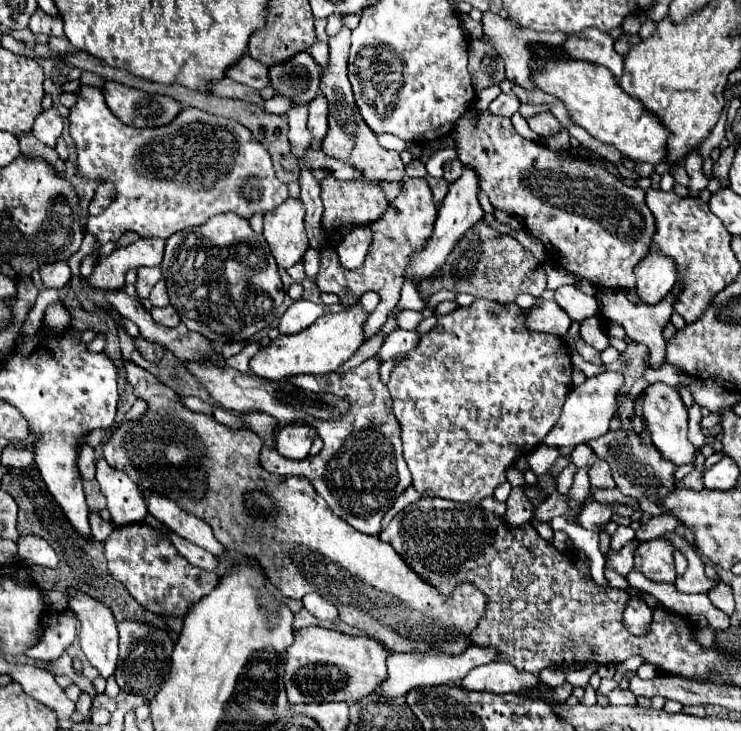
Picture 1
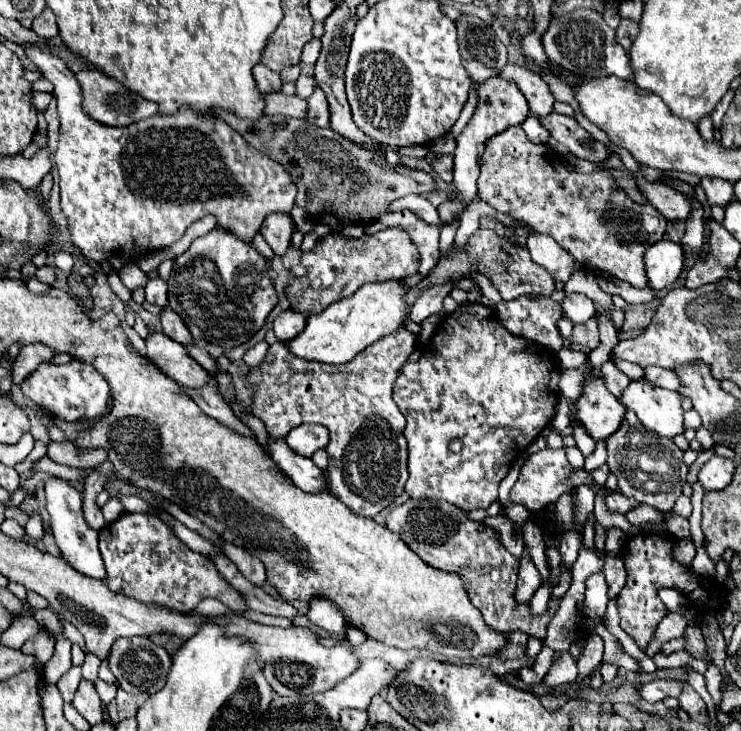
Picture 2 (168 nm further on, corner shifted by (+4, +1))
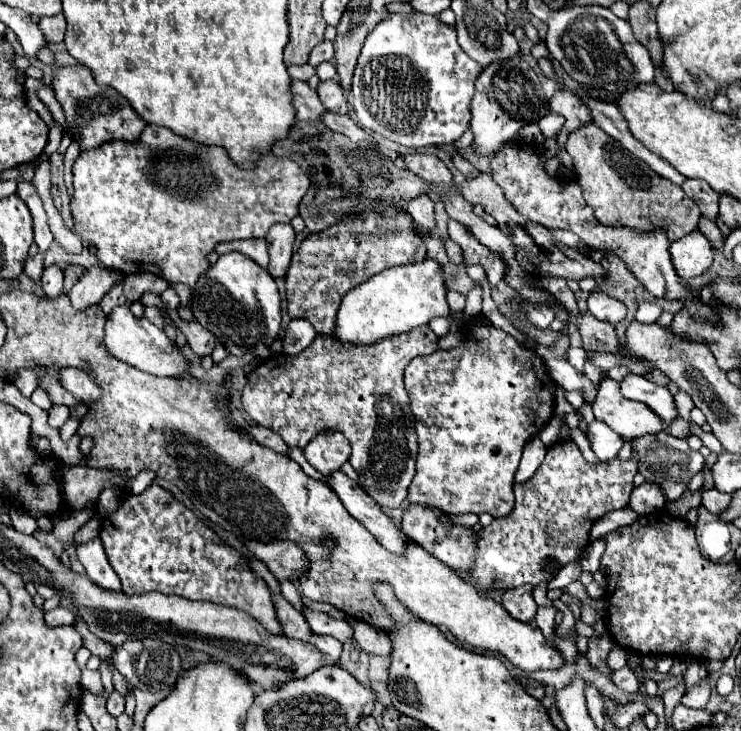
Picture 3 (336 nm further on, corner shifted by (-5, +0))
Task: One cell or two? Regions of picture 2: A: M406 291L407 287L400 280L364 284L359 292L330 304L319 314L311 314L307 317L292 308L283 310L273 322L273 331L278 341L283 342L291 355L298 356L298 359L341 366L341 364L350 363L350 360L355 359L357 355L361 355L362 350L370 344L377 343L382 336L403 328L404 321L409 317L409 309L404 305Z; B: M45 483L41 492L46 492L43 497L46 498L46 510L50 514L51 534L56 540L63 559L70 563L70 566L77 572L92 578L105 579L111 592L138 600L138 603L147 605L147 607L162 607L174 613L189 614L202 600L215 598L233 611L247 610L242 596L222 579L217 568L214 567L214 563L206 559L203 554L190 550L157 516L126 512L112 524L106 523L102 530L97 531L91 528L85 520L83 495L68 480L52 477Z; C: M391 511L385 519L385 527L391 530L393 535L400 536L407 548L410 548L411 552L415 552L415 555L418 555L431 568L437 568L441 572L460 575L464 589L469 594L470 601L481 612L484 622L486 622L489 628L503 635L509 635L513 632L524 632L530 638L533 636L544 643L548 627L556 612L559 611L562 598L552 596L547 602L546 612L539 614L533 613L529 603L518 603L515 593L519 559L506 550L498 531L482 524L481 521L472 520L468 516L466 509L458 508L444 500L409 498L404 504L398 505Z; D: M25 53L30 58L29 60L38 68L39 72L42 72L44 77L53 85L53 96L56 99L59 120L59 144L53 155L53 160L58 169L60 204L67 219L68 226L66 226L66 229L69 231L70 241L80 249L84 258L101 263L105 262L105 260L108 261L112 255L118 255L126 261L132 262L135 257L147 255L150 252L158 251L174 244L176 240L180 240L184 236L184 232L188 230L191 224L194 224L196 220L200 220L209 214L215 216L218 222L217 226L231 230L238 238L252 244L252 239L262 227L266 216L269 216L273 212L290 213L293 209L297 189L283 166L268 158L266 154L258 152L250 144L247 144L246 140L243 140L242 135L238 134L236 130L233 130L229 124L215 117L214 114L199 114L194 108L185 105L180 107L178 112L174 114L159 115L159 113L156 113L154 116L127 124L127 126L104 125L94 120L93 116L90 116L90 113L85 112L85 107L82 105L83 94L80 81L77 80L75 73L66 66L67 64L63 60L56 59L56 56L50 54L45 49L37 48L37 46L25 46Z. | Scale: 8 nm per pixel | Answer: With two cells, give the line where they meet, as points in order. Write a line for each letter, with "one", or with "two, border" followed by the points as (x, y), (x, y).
A: two, border (307, 317), (303, 328), (296, 335), (283, 342)
B: two, border (99, 531), (98, 549), (104, 566), (105, 578)
C: one
D: one

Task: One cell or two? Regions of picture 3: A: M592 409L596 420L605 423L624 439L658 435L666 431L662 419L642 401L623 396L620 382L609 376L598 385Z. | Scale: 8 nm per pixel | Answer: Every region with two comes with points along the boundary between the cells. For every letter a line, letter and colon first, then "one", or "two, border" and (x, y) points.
A: one

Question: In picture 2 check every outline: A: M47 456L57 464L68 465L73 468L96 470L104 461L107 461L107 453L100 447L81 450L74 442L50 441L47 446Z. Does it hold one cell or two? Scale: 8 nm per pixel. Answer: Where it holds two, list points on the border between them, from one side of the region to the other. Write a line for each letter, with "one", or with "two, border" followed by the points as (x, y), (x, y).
A: one

